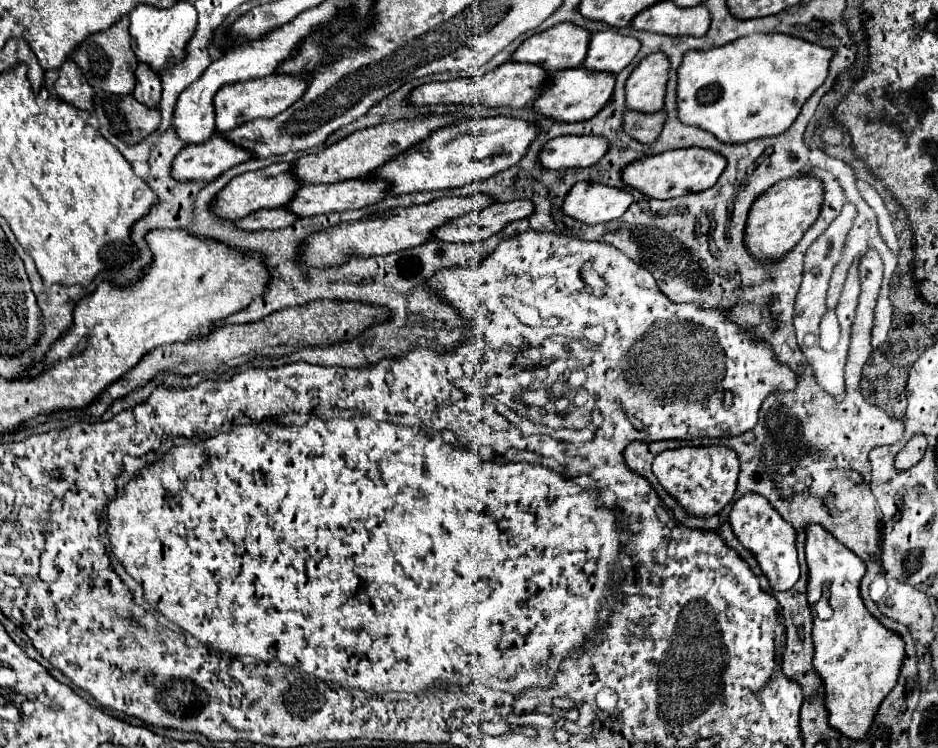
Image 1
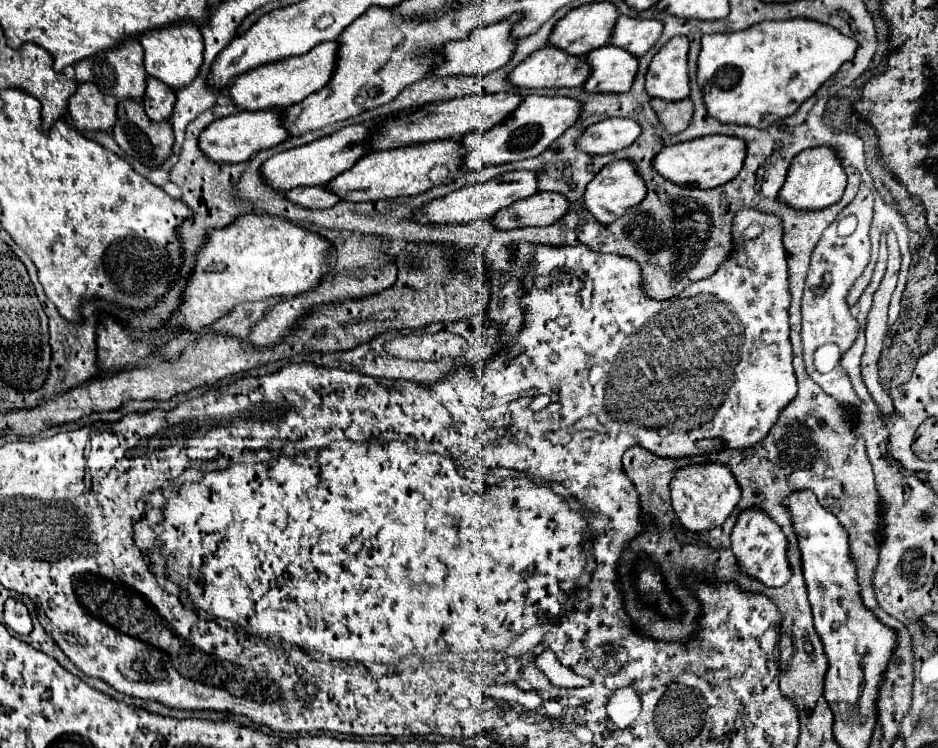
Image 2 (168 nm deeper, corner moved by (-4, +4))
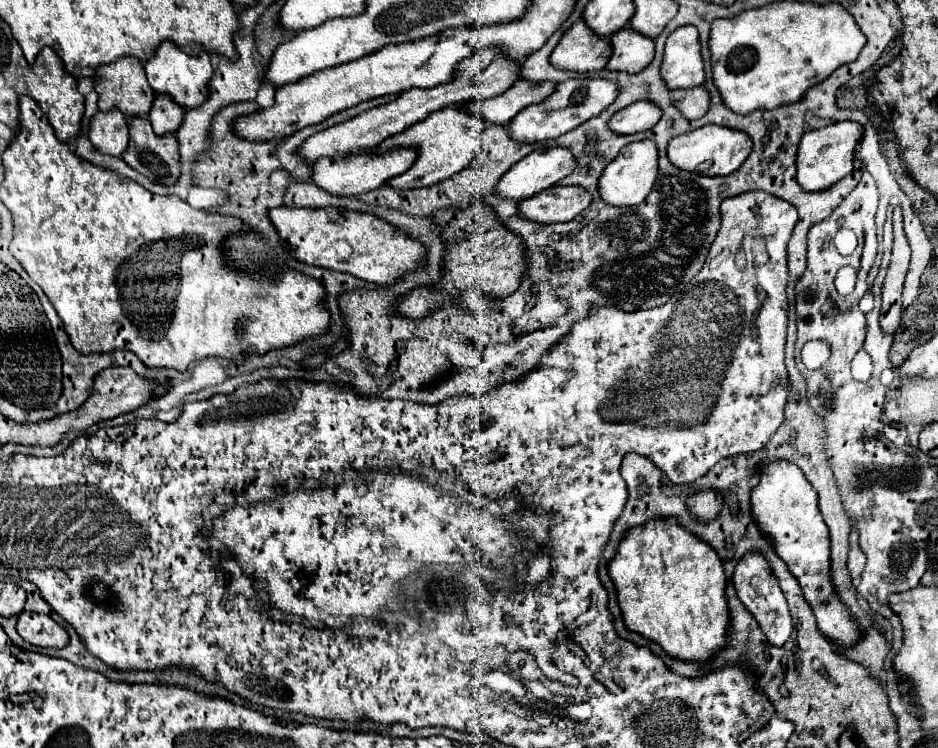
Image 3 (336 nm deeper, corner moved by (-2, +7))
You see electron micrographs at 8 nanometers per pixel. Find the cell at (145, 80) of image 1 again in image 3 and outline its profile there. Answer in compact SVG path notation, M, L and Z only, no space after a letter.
M156 94L148 120L156 134L168 134L178 130L178 126L182 124L182 114L182 106L176 106L176 102L166 98L166 94Z

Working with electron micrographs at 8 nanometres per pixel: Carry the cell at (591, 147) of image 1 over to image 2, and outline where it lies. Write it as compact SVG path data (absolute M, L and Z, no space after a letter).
M618 117L618 119L604 119L584 131L578 139L578 147L592 155L606 155L616 153L636 141L642 133L642 127L636 119Z

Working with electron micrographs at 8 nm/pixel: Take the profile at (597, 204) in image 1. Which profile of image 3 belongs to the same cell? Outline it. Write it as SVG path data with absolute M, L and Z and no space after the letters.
M632 142L620 150L620 154L604 168L598 180L598 194L610 206L634 206L640 204L652 190L658 172L658 150L654 142Z

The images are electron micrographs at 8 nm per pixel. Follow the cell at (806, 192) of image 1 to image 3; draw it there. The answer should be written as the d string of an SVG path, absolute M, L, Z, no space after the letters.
M834 122L822 130L810 130L802 136L798 158L796 158L796 180L806 192L822 192L832 188L838 180L852 172L854 146L862 136L862 124L856 122Z

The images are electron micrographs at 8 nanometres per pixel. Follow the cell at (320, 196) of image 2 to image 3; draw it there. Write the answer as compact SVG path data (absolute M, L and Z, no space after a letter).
M398 150L398 154L386 154L386 158L366 158L366 154L370 154L370 152L364 152L354 158L346 158L346 160L322 158L312 164L310 182L314 182L318 188L322 188L334 196L356 196L356 194L382 186L386 180L390 180L394 174L400 174L402 170L410 168L410 162L414 162L414 150Z

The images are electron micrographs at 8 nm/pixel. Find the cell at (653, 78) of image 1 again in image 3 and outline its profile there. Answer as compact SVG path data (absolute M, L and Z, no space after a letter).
M682 26L668 36L660 76L670 90L696 88L704 82L698 30L694 26Z

